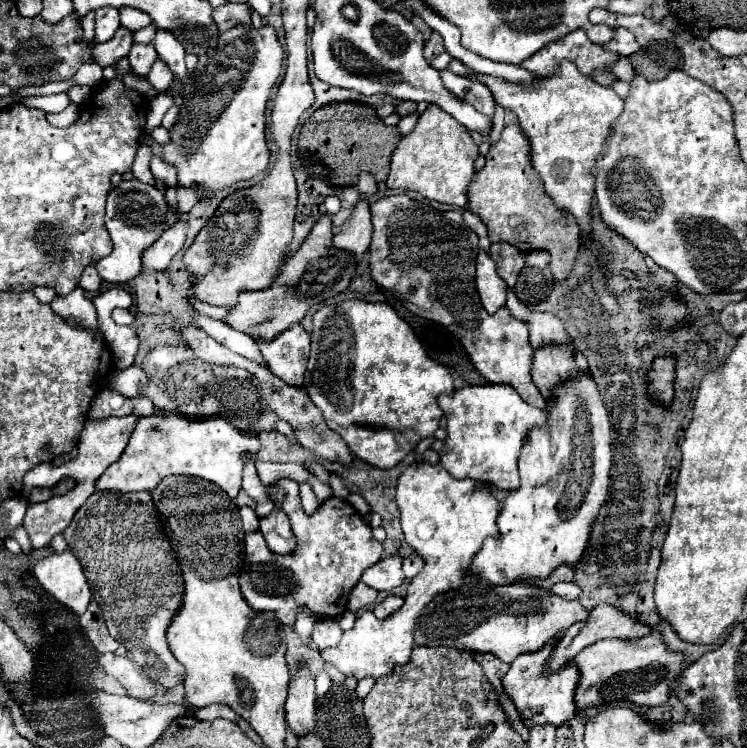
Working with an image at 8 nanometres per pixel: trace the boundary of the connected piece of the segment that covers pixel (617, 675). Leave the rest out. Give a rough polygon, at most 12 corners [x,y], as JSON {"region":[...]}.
{"region":[[662,636],[600,640],[570,664],[576,714],[658,706],[684,656]]}

